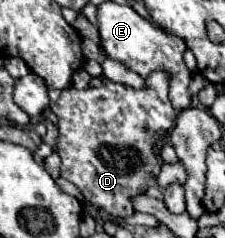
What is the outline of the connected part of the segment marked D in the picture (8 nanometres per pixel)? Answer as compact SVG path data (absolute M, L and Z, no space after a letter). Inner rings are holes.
M152 72L142 90L104 80L100 88L76 90L70 86L48 92L50 108L60 120L56 152L62 158L62 178L76 184L86 202L114 216L132 216L130 198L156 184L162 168L158 146L176 120L168 100L168 80L166 72Z

